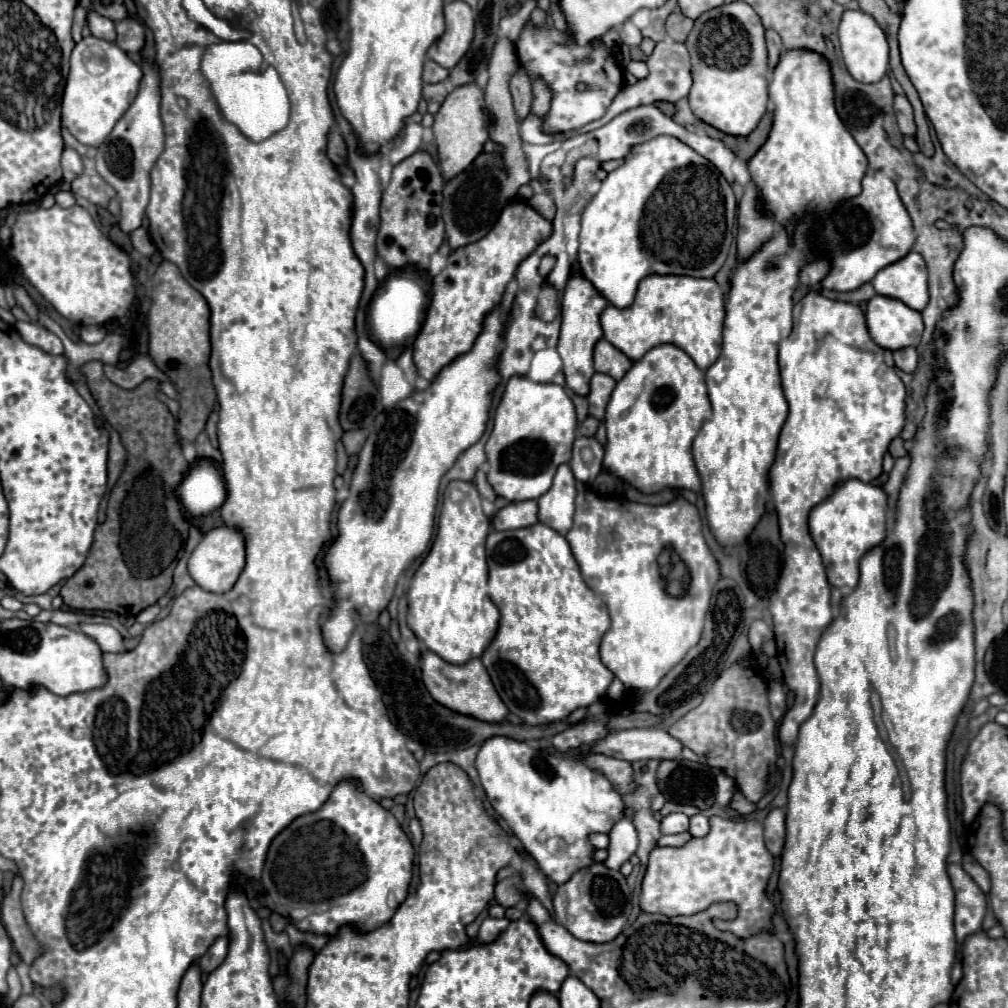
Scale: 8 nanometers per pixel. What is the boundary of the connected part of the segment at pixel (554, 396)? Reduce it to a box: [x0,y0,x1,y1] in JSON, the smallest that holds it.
[486,377,576,501]

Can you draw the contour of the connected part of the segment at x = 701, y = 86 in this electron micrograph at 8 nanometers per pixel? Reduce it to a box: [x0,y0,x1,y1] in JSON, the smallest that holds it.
[686,1,768,135]

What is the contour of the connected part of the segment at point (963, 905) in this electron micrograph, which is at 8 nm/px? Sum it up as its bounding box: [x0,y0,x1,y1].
[948,865,986,943]

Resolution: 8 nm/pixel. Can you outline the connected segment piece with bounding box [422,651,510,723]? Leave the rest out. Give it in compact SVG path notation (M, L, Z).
M426 651L422 655L422 681L434 701L438 701L440 705L444 705L456 713L470 715L470 717L476 717L476 719L488 721L488 723L500 723L510 713L506 709L504 701L498 697L498 693L490 681L490 675L486 673L486 667L482 665L480 659L472 659L466 665L452 665L452 663L446 663L444 659L440 659L436 653Z

